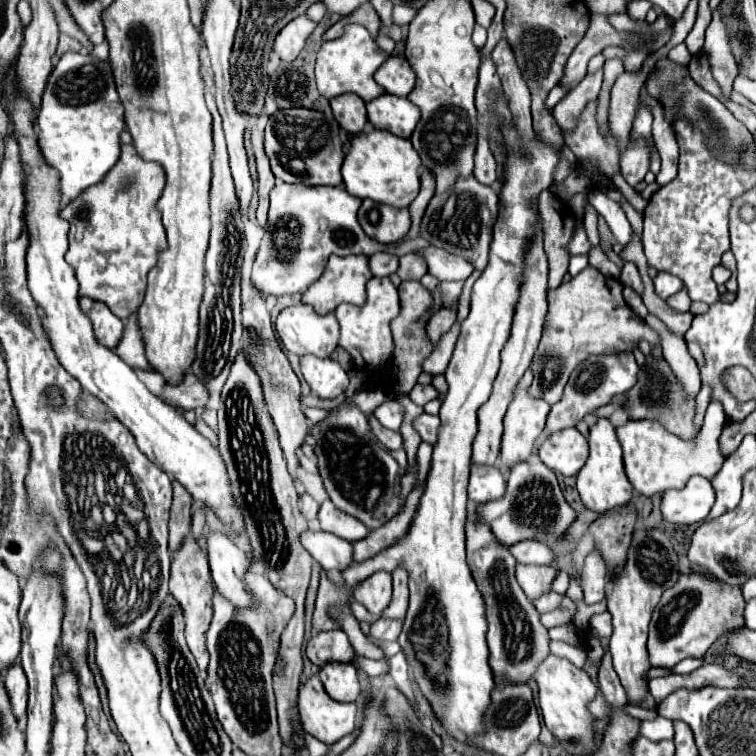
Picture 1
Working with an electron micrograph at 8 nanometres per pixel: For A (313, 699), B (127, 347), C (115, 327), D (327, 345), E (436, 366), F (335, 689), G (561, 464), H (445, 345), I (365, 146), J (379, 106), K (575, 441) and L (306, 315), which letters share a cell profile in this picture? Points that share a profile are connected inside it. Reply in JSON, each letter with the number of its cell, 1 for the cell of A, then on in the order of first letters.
{"A":1,"B":2,"C":3,"D":4,"E":5,"F":6,"G":7,"H":5,"I":8,"J":9,"K":7,"L":4}

